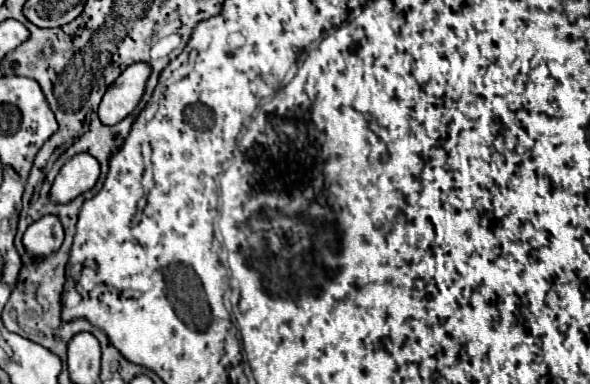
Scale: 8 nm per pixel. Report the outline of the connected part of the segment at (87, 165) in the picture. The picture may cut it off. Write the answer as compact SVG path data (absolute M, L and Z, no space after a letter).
M76 154L76 158L70 158L60 174L56 176L50 196L54 202L70 202L78 194L90 190L100 176L100 162L92 158L92 154Z

